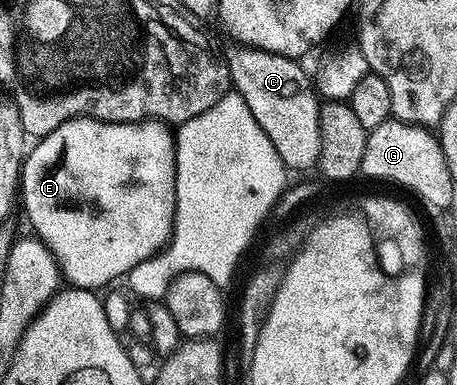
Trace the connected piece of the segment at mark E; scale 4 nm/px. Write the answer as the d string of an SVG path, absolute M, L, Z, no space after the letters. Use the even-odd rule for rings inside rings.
M80 116L78 120L70 120L47 136L36 139L30 145L23 163L23 179L21 181L21 208L27 211L27 220L35 227L34 235L39 237L50 248L58 261L62 275L68 285L79 290L106 289L110 280L126 277L127 273L137 266L137 262L145 262L150 256L164 247L170 239L171 226L175 222L175 138L172 129L162 120L141 120L137 124L110 124L104 120L90 120L88 116Z

